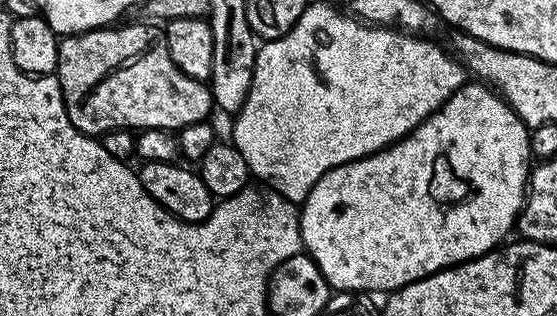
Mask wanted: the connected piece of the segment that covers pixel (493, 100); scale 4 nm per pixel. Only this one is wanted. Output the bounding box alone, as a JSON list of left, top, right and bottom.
[300,82,533,294]

